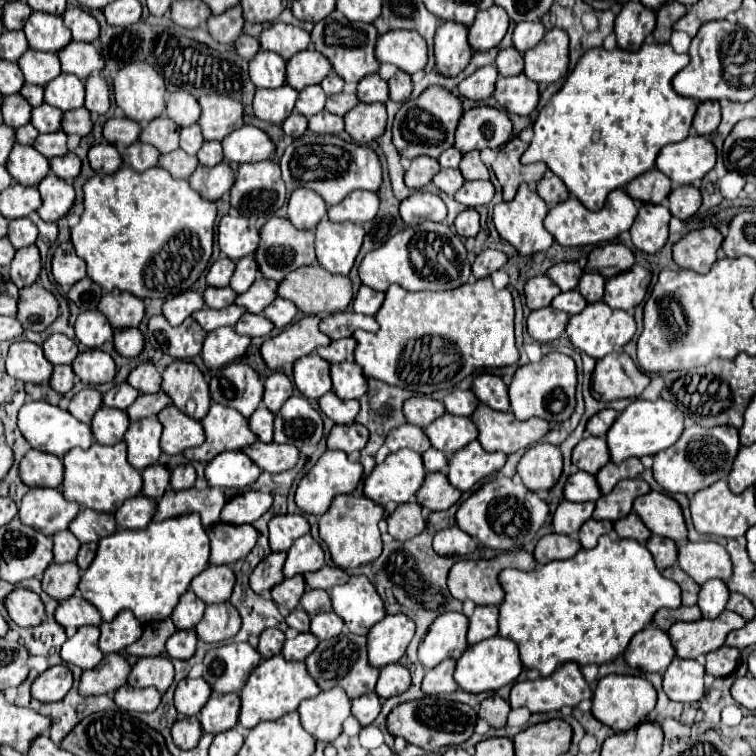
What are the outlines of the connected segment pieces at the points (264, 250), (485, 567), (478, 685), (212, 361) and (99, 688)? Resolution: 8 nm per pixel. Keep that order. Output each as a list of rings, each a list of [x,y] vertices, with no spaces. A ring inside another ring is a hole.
[[[272,217],[262,229],[260,229],[260,245],[256,249],[256,261],[258,269],[264,277],[282,281],[290,271],[310,265],[316,259],[314,255],[314,235],[312,231],[300,231],[292,227],[292,223],[284,217]]]
[[[504,551],[494,559],[480,559],[480,561],[470,561],[470,559],[460,559],[448,575],[448,589],[450,593],[460,599],[472,599],[476,605],[500,605],[504,599],[504,589],[498,583],[498,573],[506,567],[514,567],[514,569],[522,569],[522,571],[532,571],[536,567],[536,559],[526,553],[526,551]]]
[[[494,635],[490,639],[484,639],[476,645],[468,645],[464,655],[456,661],[454,679],[458,687],[466,693],[484,693],[484,691],[496,691],[508,683],[514,683],[516,677],[522,671],[522,663],[518,657],[518,647],[510,639],[504,639],[500,635]]]
[[[220,327],[208,333],[202,347],[202,361],[208,369],[220,369],[242,357],[250,345],[250,337],[238,335],[232,327]]]
[[[110,653],[98,663],[96,669],[82,673],[78,691],[82,697],[112,695],[118,687],[126,683],[130,669],[132,669],[130,663],[122,655]]]

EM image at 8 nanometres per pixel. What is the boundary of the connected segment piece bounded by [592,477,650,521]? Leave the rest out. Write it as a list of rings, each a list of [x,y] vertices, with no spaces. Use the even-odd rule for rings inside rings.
[[[624,479],[620,481],[614,491],[610,491],[608,495],[602,495],[596,501],[596,509],[594,509],[594,519],[606,519],[606,521],[616,521],[620,517],[626,517],[632,509],[632,503],[636,497],[648,493],[650,487],[646,481],[642,479]]]

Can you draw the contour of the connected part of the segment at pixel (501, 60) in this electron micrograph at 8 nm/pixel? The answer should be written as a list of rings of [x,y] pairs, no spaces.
[[[514,47],[500,49],[500,53],[496,57],[496,69],[502,77],[512,77],[516,73],[522,73],[522,67],[524,67],[522,53],[518,53]]]

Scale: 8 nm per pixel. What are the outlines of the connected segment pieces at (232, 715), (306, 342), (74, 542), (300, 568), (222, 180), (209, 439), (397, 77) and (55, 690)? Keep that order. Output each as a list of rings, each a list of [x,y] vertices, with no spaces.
[[[212,693],[208,703],[200,711],[200,725],[206,733],[218,735],[236,727],[240,713],[240,697],[236,693],[220,695]]]
[[[308,315],[286,327],[276,337],[266,339],[260,347],[264,363],[270,369],[278,369],[284,363],[294,363],[296,359],[312,353],[320,345],[328,345],[330,339],[320,333],[318,323],[320,319],[316,315]]]
[[[60,531],[52,537],[54,541],[54,563],[68,563],[76,559],[76,553],[80,549],[80,541],[70,531]]]
[[[310,535],[296,539],[288,551],[288,559],[284,563],[284,575],[294,577],[296,573],[304,575],[308,571],[318,571],[324,567],[324,551],[320,543],[316,543]]]
[[[218,163],[214,167],[198,165],[198,169],[188,177],[188,183],[202,195],[202,199],[218,201],[230,191],[234,183],[234,171],[226,163]]]
[[[218,403],[210,405],[208,415],[202,419],[206,441],[200,447],[186,449],[182,455],[190,461],[208,463],[222,451],[238,451],[252,445],[258,437],[248,429],[248,419],[242,417],[232,407],[224,407]]]
[[[396,71],[394,77],[388,81],[388,89],[390,89],[390,99],[392,101],[406,101],[412,93],[410,75],[404,73],[404,71]]]
[[[68,665],[48,667],[42,675],[38,675],[30,687],[30,695],[36,701],[52,703],[64,699],[66,691],[72,687],[72,671]]]

